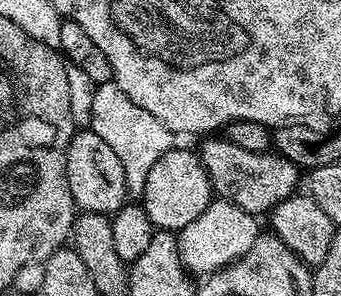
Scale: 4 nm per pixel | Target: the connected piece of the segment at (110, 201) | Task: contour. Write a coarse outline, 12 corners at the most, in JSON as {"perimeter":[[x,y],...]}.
{"perimeter":[[79,130],[67,177],[79,212],[110,218],[128,203],[121,161]]}

